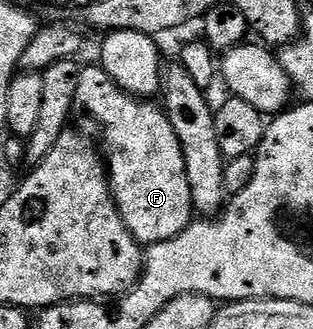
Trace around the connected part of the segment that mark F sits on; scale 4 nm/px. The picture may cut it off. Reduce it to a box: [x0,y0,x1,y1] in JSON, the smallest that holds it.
[76,66,194,246]

